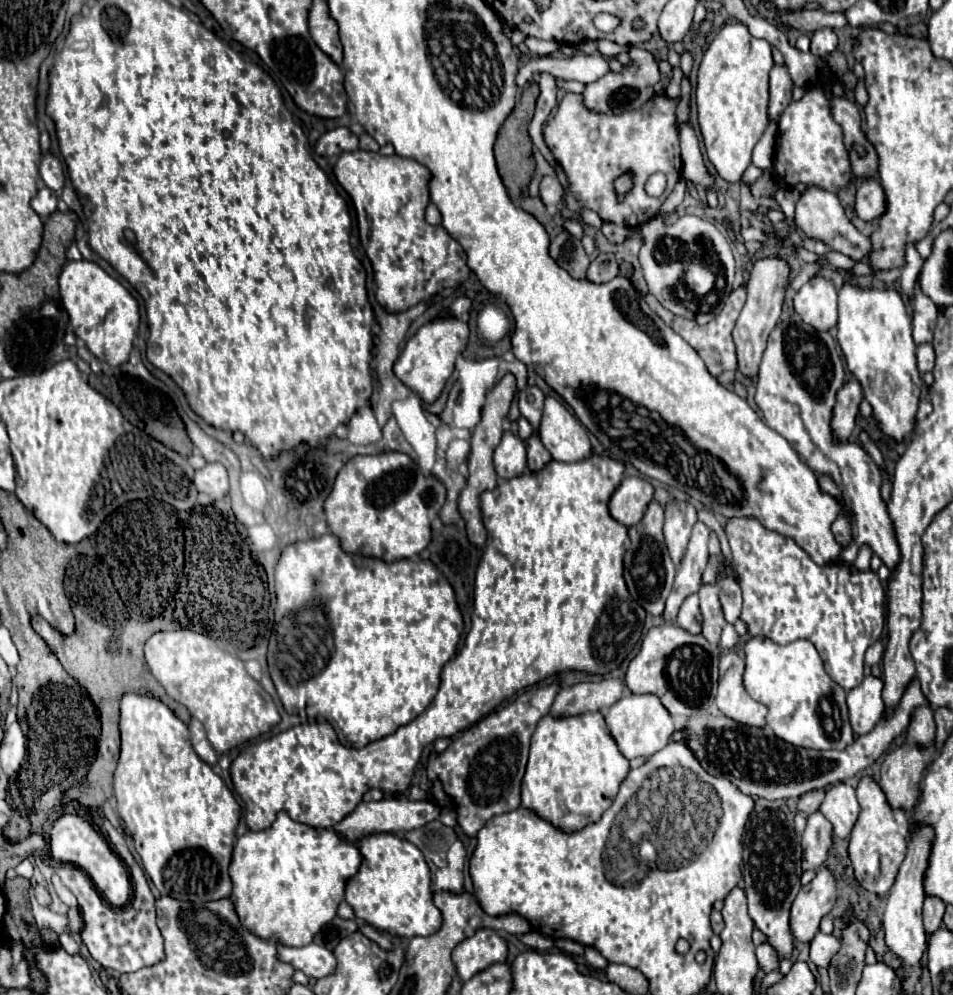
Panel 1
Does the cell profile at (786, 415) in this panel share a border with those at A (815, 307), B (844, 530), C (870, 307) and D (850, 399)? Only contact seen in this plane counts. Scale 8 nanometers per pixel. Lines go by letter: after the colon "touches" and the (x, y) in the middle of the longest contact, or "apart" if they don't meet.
A: touches (808, 323)
B: touches (851, 531)
C: touches (840, 353)
D: touches (832, 416)

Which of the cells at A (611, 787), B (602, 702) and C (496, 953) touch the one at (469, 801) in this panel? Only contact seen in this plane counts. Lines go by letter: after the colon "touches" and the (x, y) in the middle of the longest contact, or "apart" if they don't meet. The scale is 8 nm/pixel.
A: touches (528, 756)
B: touches (554, 700)
C: apart

